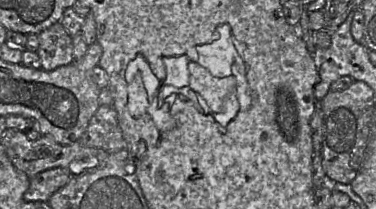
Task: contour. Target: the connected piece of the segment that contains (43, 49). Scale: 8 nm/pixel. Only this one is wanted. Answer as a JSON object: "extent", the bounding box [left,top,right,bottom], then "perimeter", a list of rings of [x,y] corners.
{"extent":[36,22,72,71],"perimeter":[[[60,22],[51,25],[38,34],[39,47],[36,51],[40,59],[40,68],[52,71],[72,62],[72,37]]]}

